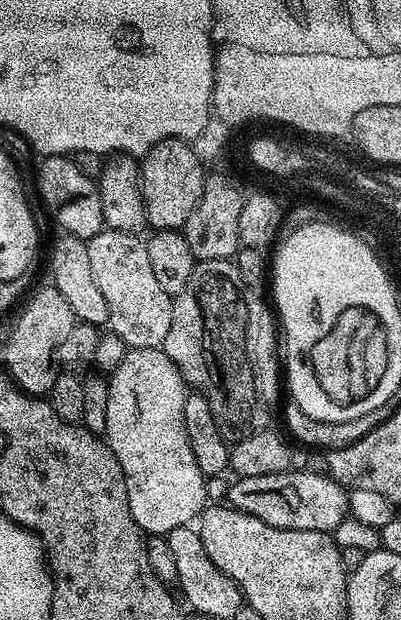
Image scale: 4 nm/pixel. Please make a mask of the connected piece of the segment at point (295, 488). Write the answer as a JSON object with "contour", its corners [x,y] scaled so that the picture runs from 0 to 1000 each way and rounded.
{"contour":[[[718,760],[691,766],[621,766],[579,774],[579,782],[566,789],[564,813],[611,831],[631,831],[641,837],[651,837],[651,844],[671,844],[671,850],[833,861],[840,844],[850,844],[850,837],[860,837],[870,831],[868,794],[858,784],[840,781],[830,771],[808,766],[803,761],[796,761],[798,765],[736,761]]]}

